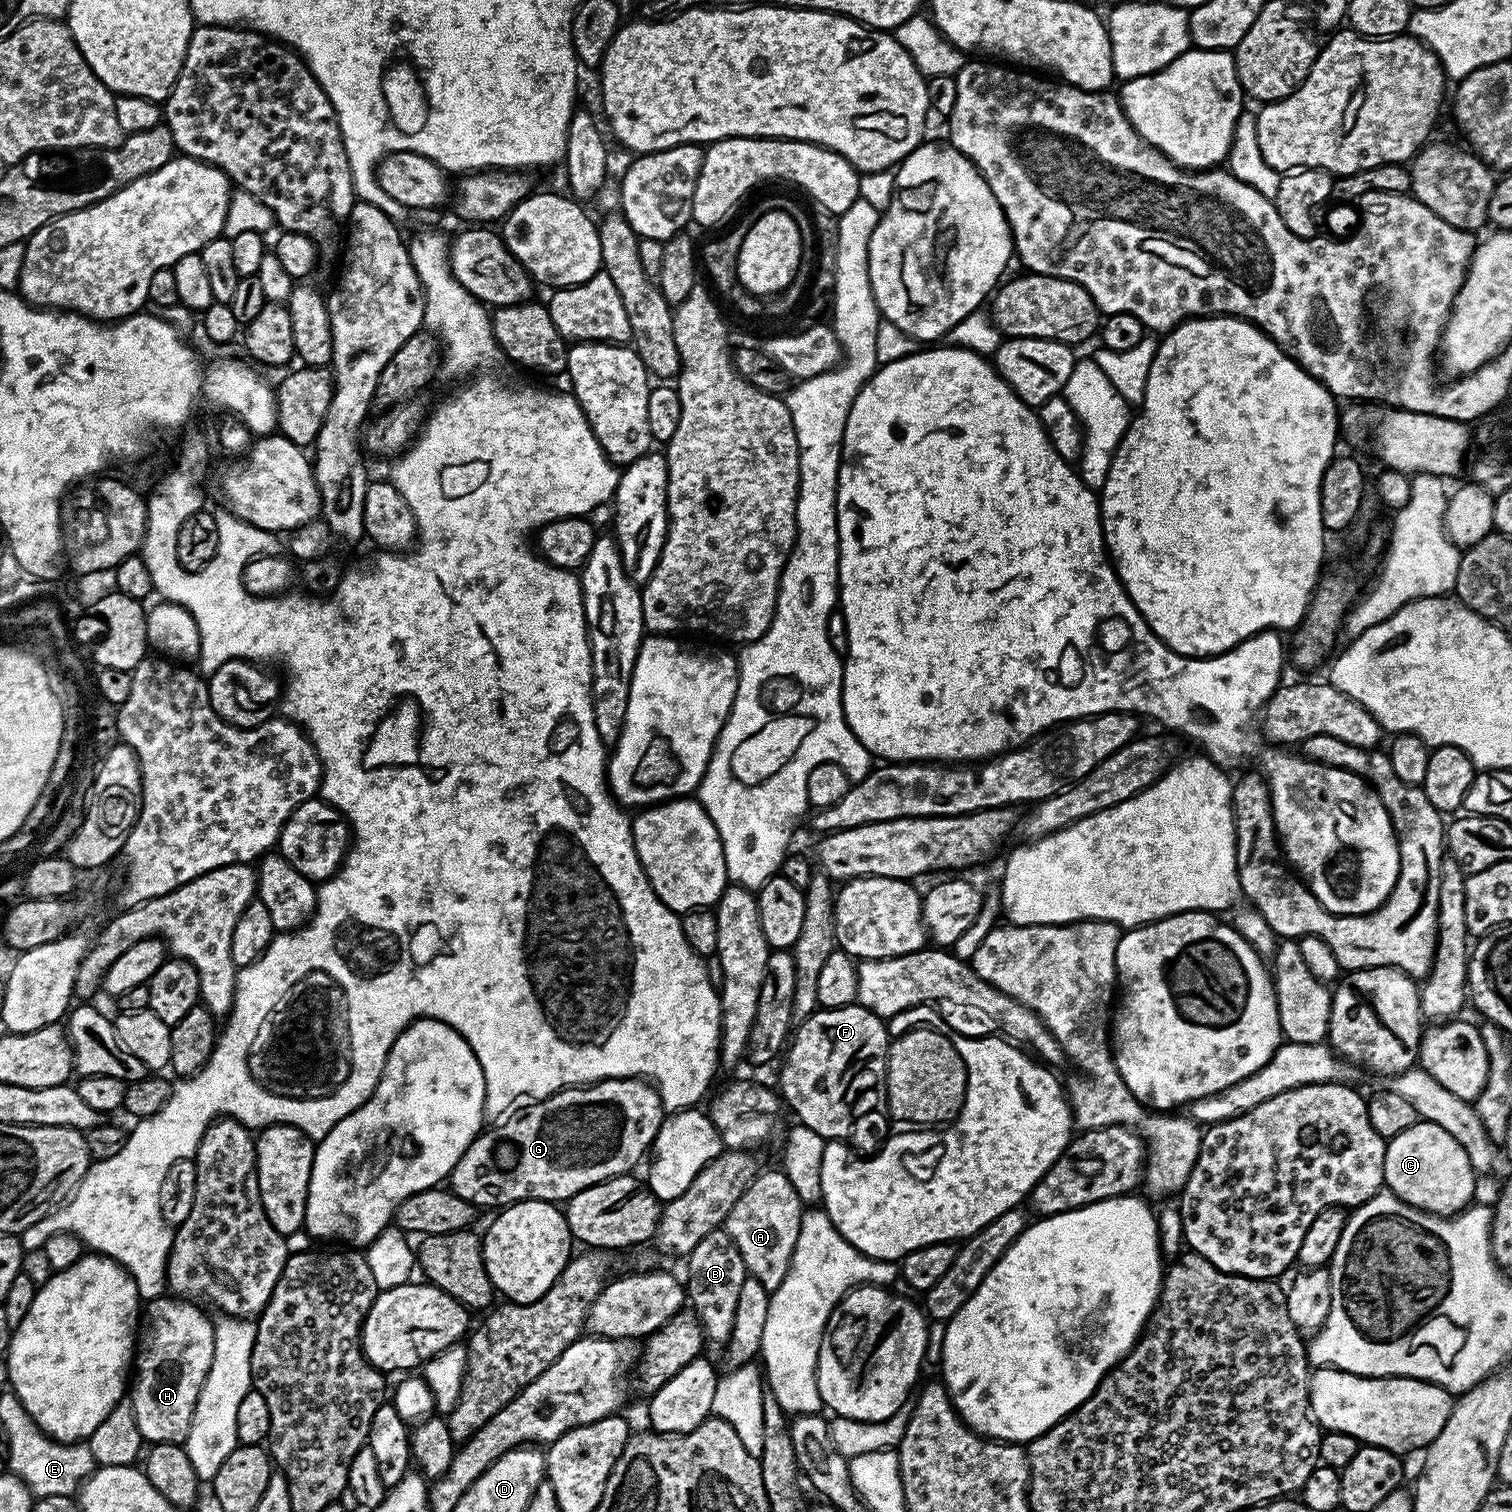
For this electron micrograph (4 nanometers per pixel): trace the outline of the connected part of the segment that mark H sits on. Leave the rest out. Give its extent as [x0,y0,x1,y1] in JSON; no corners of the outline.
[130,1294,214,1445]

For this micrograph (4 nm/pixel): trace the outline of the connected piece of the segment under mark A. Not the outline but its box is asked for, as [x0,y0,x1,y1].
[722,1170,805,1294]

